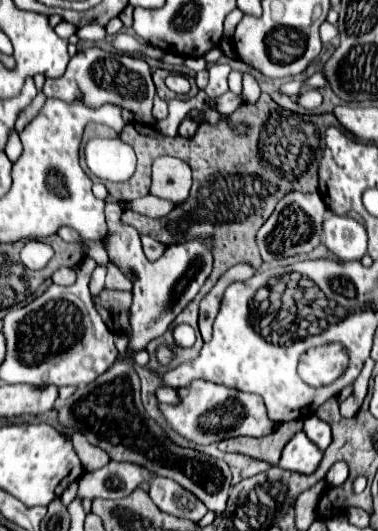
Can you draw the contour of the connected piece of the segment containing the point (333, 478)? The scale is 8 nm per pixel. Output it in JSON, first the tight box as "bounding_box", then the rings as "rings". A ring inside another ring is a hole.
{"bounding_box":[325,464,349,488],"rings":[[[333,464],[325,476],[325,482],[333,488],[341,486],[349,478],[349,466],[347,464]]]}

